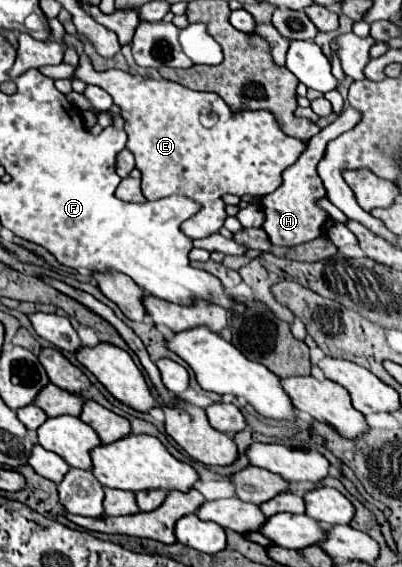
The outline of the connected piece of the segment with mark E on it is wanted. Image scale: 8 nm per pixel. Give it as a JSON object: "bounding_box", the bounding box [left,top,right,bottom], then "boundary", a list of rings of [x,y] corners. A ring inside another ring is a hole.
{"bounding_box":[63,35,303,239],"boundary":[[[65,35],[63,41],[75,45],[81,57],[77,77],[105,89],[121,109],[119,115],[125,121],[127,149],[133,153],[135,167],[141,171],[143,197],[155,201],[171,193],[181,193],[201,203],[201,211],[181,225],[181,231],[191,239],[203,239],[223,227],[223,197],[227,193],[263,197],[281,187],[281,173],[303,151],[303,141],[285,135],[269,111],[233,113],[213,93],[191,91],[179,83],[155,81],[117,69],[97,73],[83,55],[83,45],[77,37]]]}

